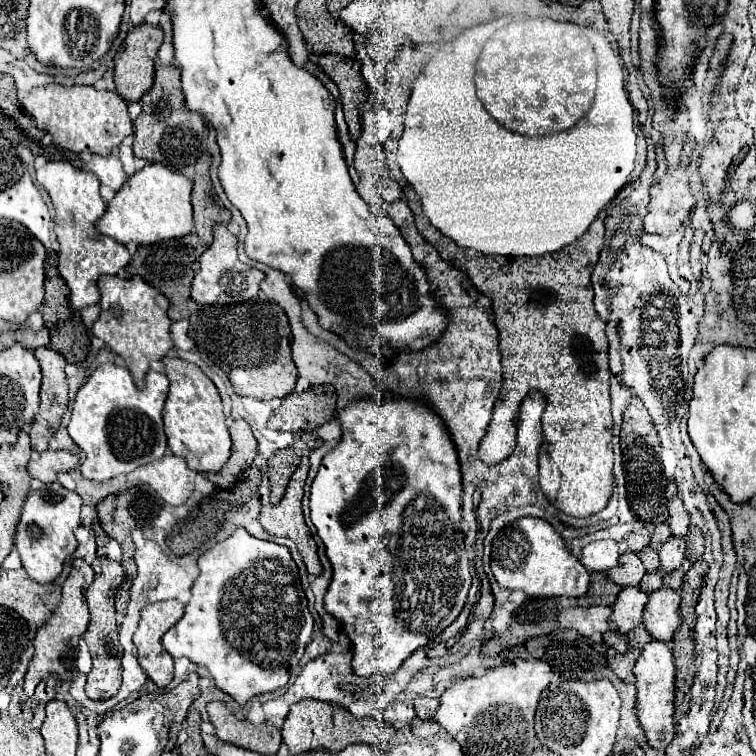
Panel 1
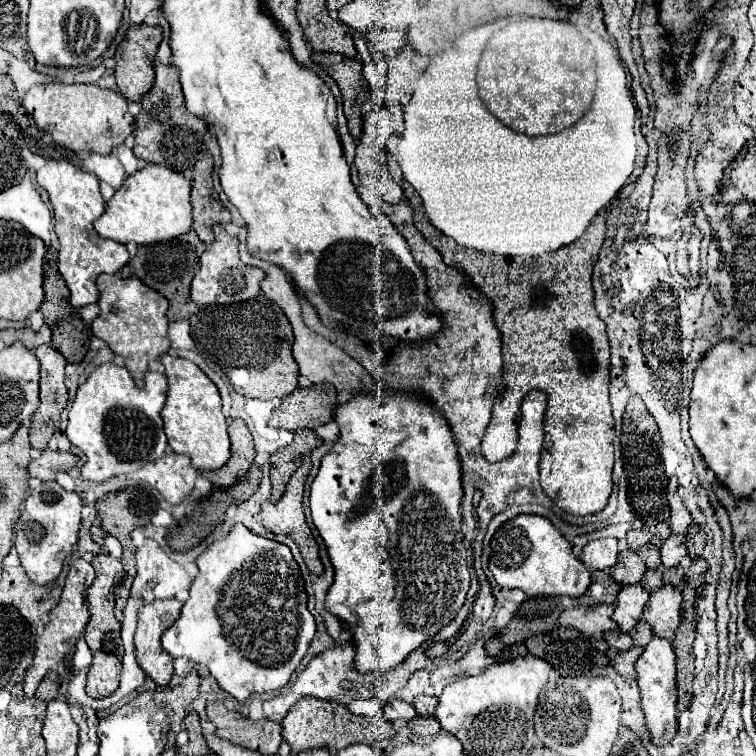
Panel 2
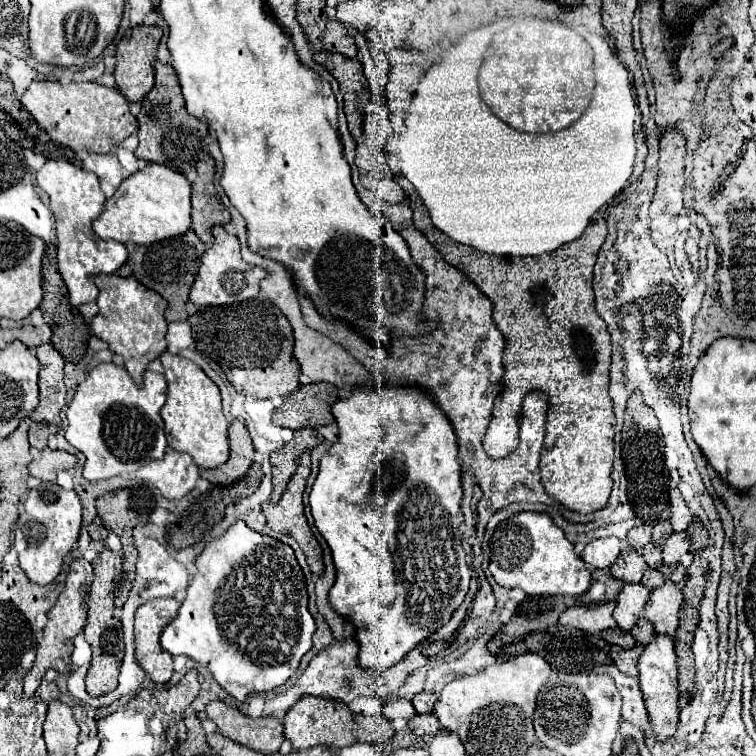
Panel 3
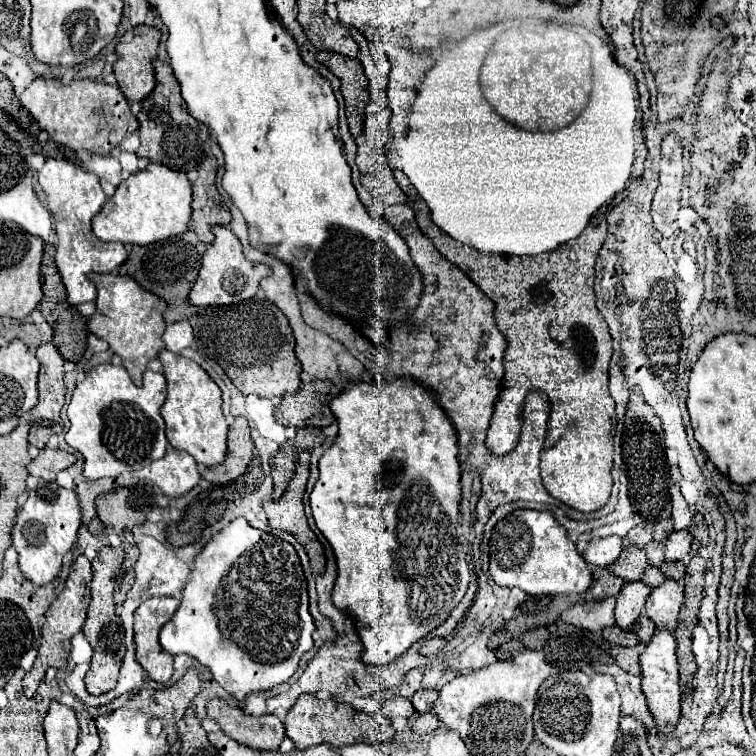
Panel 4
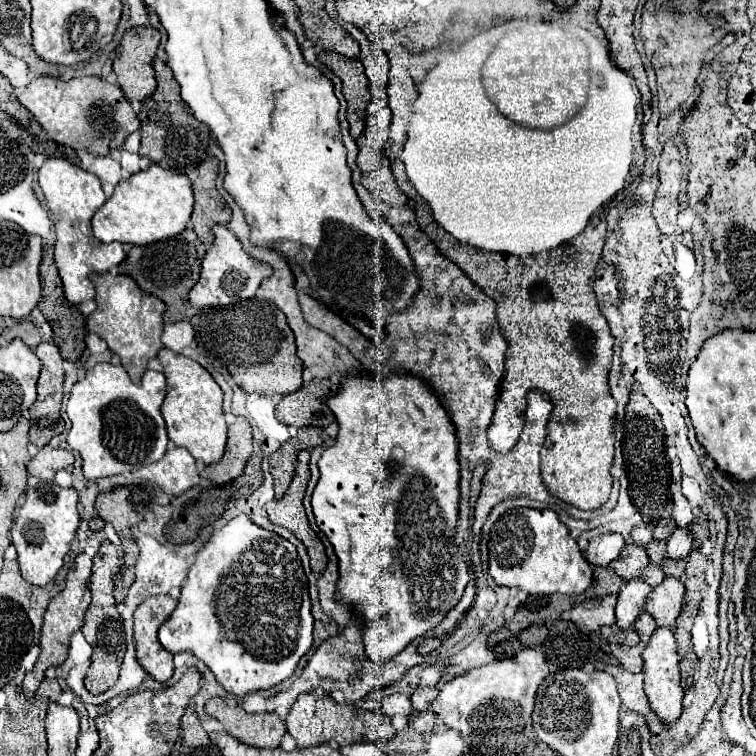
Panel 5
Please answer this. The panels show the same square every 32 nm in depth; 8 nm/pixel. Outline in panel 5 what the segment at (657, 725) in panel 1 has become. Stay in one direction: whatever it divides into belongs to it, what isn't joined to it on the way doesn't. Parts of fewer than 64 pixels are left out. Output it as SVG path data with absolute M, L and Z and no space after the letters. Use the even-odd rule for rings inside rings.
M656 628L648 646L642 652L642 670L644 670L644 692L648 696L652 712L660 718L662 724L674 724L682 712L682 686L680 686L680 670L678 670L678 654L676 654L676 638L668 628Z

